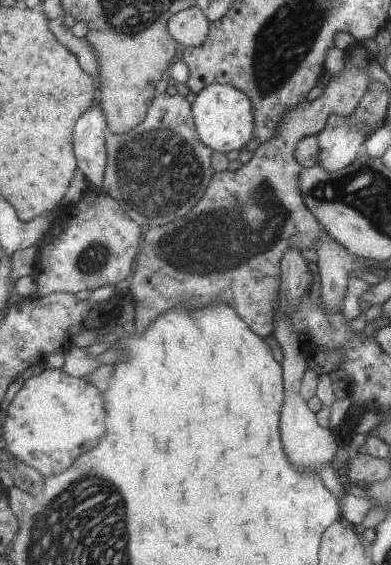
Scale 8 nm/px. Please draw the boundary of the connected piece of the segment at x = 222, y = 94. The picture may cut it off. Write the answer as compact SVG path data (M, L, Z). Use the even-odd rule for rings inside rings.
M210 84L196 93L191 103L192 117L199 140L214 153L239 151L252 136L252 107L244 93L222 84Z

